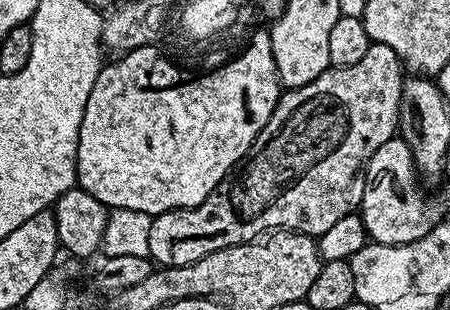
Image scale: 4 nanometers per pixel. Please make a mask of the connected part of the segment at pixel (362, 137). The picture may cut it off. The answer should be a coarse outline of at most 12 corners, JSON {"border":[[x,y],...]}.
{"border":[[404,66],[285,90],[230,174],[157,214],[150,260],[196,263],[275,229],[317,239],[362,204]]}

